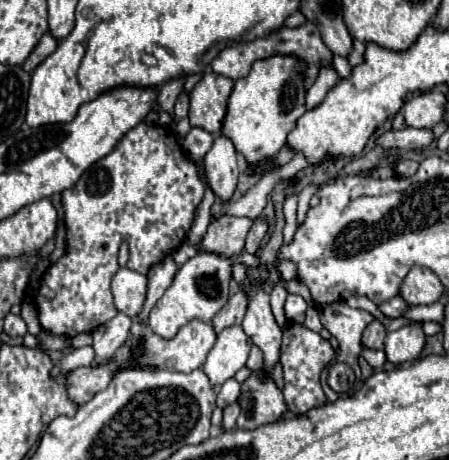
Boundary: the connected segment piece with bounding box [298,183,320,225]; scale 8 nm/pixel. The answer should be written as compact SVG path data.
M306 185L300 193L298 193L298 225L304 221L304 215L308 211L308 203L310 203L310 197L318 191L320 187L318 185Z

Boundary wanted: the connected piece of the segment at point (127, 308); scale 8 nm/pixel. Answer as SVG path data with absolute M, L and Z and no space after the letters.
M120 267L120 271L112 279L112 295L118 311L124 311L128 317L136 317L142 311L146 301L148 279L142 273L136 273L128 267Z

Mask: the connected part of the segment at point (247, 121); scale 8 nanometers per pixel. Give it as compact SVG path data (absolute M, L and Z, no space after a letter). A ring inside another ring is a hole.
M274 55L272 59L256 61L248 77L234 83L220 135L234 143L236 153L246 159L248 167L260 167L274 157L286 145L286 137L296 121L304 115L306 89L302 71L304 63L294 55Z

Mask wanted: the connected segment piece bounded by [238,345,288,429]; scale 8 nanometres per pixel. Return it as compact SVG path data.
M252 345L246 367L250 369L250 375L242 383L242 393L238 397L238 405L242 409L238 427L256 429L260 425L278 421L288 407L282 391L270 379L270 371L264 365L264 355L256 345Z

